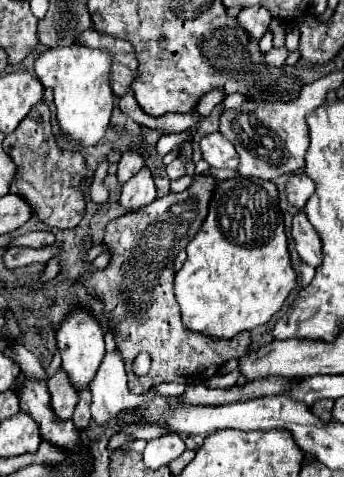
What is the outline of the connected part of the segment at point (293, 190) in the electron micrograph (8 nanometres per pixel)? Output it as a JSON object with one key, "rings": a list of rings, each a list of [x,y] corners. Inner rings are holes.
{"rings":[[[303,172],[299,174],[291,174],[287,184],[285,184],[285,194],[291,206],[295,206],[297,210],[301,210],[307,200],[311,198],[311,194],[315,192],[315,184],[311,178],[307,178]]]}

